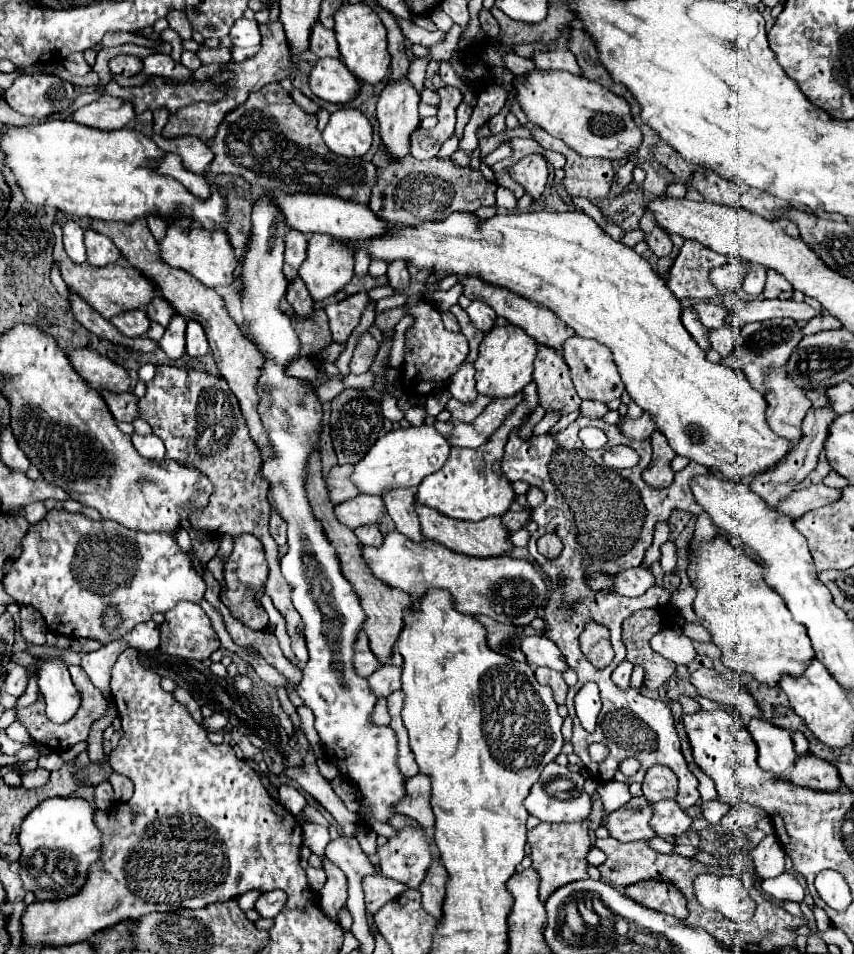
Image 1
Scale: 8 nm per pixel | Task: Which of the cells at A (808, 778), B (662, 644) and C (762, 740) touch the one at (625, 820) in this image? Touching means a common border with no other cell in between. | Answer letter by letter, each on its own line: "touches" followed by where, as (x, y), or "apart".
A: apart
B: apart
C: apart

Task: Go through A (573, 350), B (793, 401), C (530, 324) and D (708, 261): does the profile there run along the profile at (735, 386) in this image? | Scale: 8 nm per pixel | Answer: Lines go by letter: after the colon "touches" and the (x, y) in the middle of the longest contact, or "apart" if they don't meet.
A: touches (610, 353)
B: touches (771, 428)
C: touches (524, 297)
D: touches (671, 290)

